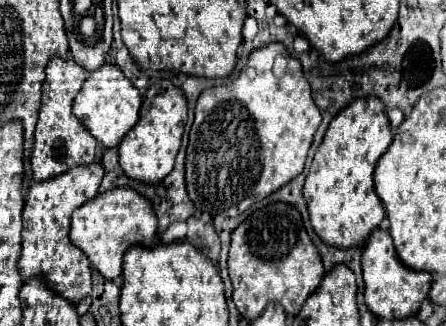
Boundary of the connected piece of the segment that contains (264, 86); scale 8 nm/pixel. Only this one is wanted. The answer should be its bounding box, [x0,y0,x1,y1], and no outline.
[186,42,322,218]

